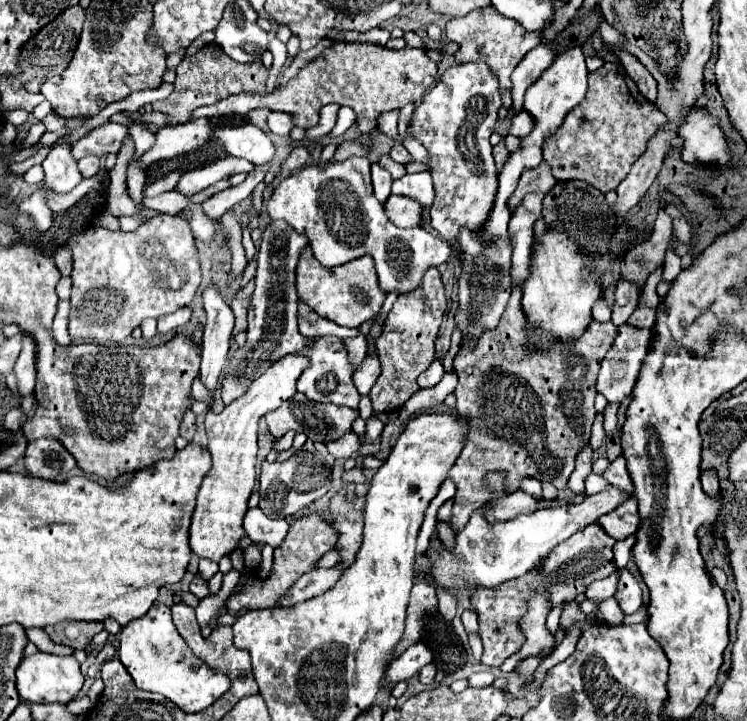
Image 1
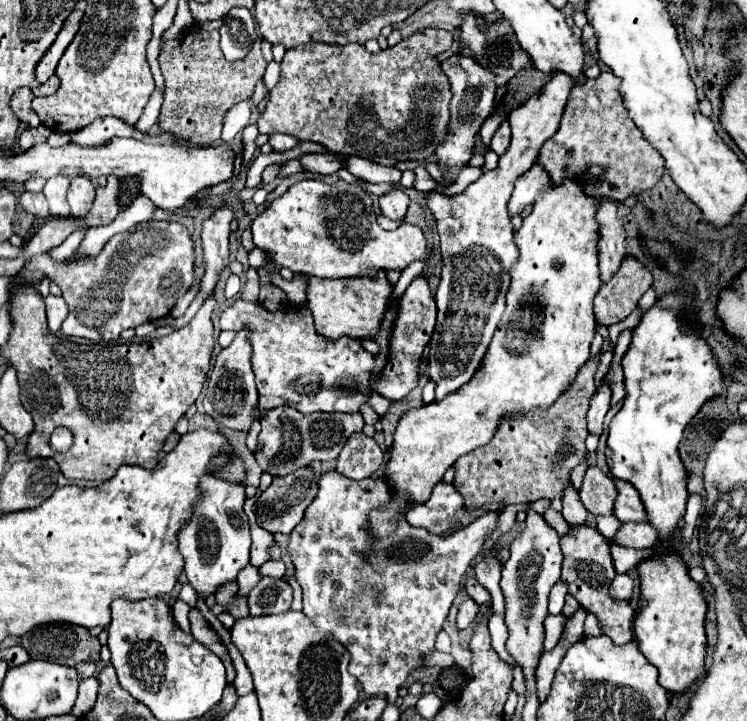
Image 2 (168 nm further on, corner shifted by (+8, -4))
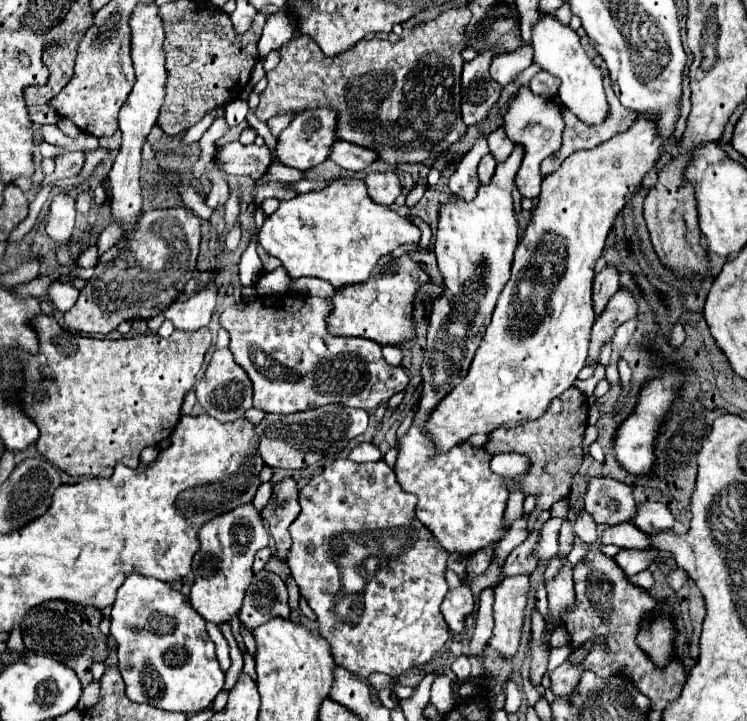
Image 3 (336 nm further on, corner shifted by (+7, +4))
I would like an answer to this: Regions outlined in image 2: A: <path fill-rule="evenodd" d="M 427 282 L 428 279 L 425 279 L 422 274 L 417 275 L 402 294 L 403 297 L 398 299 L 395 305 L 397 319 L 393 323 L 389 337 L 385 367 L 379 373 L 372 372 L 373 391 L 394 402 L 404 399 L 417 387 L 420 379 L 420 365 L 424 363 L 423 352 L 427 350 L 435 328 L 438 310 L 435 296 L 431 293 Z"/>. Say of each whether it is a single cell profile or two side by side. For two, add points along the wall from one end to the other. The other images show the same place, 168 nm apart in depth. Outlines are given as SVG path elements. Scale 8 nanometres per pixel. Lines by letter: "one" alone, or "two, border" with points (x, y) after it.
A: one

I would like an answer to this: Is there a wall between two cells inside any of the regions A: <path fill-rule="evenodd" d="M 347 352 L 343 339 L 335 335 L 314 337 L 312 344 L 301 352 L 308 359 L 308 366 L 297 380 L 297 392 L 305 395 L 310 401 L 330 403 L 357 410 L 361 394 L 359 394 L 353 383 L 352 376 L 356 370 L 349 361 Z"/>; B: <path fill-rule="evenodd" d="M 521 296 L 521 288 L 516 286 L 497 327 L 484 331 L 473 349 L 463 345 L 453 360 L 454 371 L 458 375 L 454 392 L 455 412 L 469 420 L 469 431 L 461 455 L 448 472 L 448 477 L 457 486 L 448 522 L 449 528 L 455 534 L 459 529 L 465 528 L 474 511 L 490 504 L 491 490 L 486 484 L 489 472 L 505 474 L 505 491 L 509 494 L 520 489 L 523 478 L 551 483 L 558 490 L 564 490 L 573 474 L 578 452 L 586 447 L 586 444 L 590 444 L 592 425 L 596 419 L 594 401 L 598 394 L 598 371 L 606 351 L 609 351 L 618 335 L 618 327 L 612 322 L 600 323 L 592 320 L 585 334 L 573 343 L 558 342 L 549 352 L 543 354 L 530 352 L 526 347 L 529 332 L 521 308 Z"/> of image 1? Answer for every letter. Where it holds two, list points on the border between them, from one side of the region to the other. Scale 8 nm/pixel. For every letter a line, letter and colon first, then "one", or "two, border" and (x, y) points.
A: one
B: one

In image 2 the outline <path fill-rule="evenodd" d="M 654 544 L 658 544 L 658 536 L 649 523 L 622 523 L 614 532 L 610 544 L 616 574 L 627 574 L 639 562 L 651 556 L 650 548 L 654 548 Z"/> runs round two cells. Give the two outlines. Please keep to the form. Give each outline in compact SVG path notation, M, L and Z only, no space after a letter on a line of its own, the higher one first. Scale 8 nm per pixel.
M646 522L622 523L614 532L613 542L616 545L630 547L637 550L650 550L658 544L657 532Z
M612 542L610 544L610 555L616 574L626 573L635 568L643 559L651 556L650 550L637 550L623 547Z

